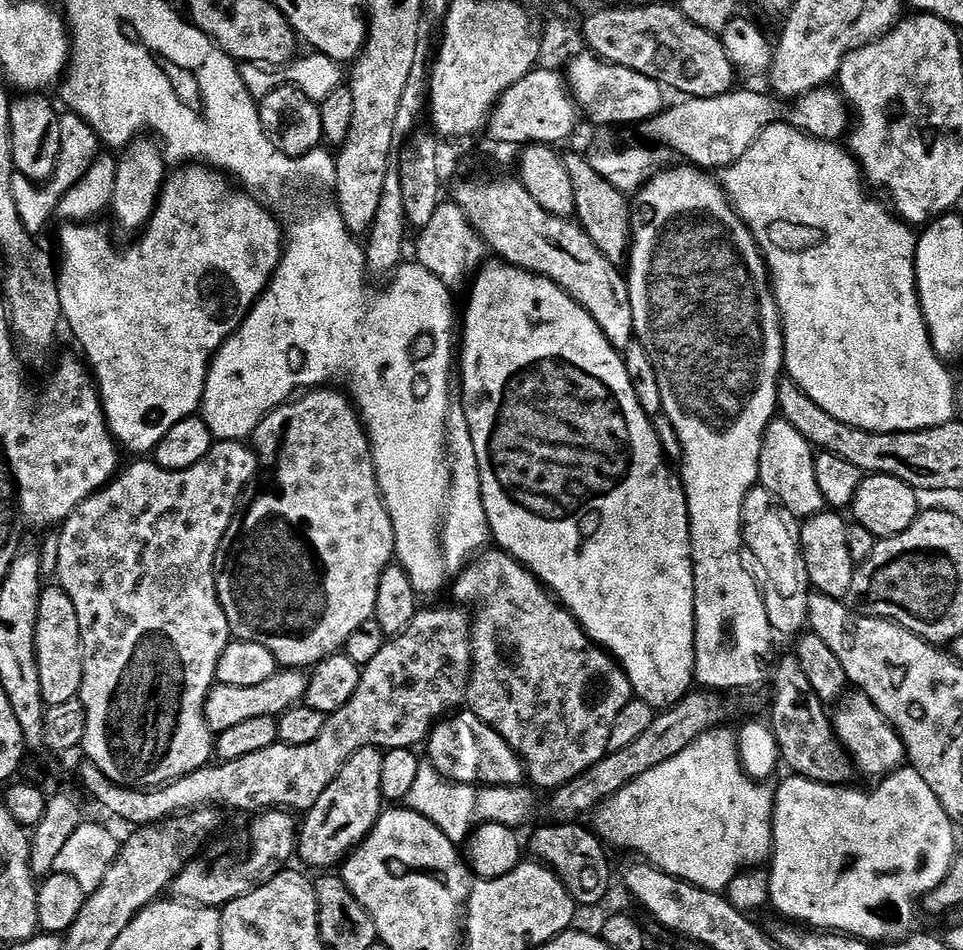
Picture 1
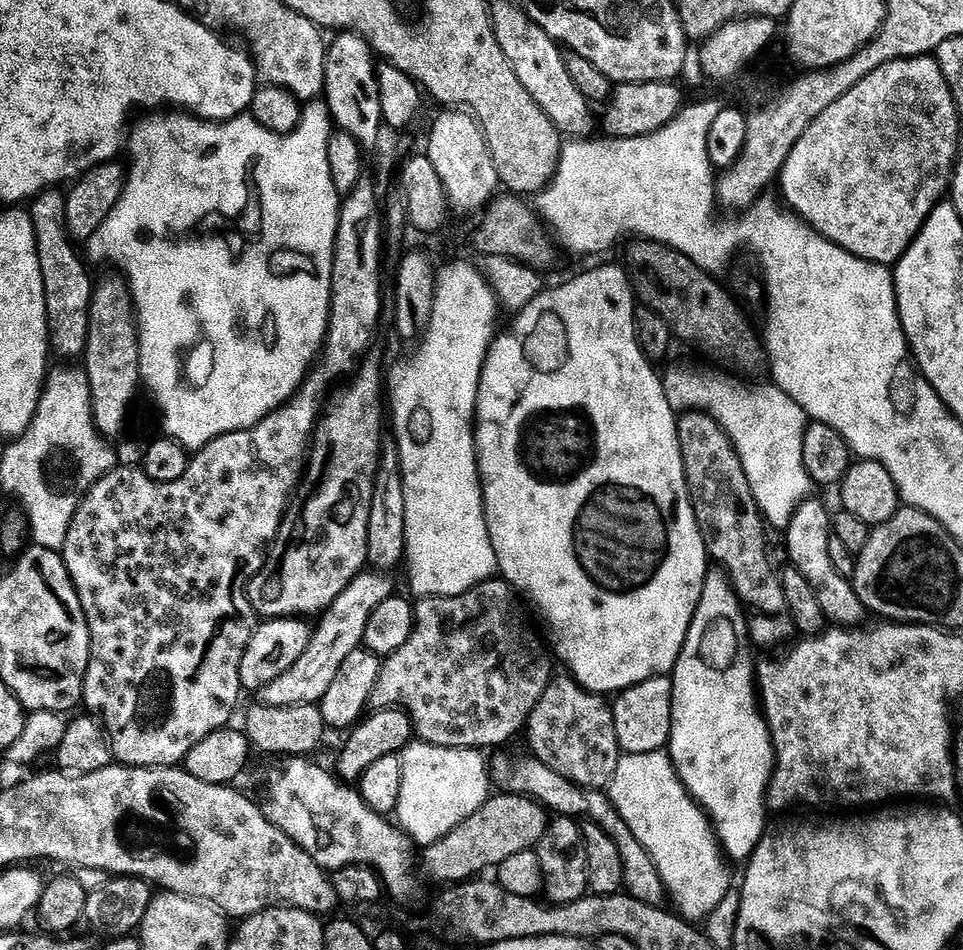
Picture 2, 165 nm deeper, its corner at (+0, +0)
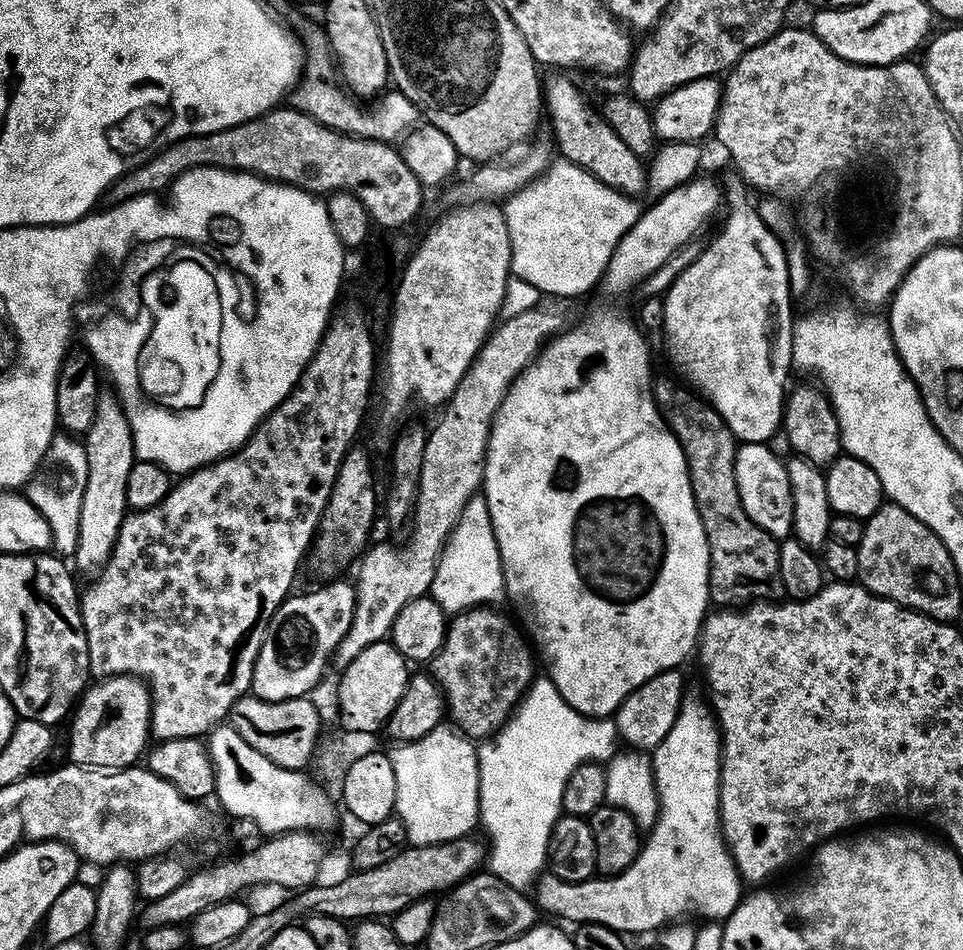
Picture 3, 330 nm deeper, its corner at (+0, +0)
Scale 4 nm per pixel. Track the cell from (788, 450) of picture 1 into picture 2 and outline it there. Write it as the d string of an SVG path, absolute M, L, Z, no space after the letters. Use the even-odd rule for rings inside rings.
M682 368L661 377L666 402L676 413L706 412L727 432L746 470L756 507L772 529L787 531L797 506L811 497L812 480L802 462L802 440L808 419L785 391L773 383L748 388L722 374L706 374Z

